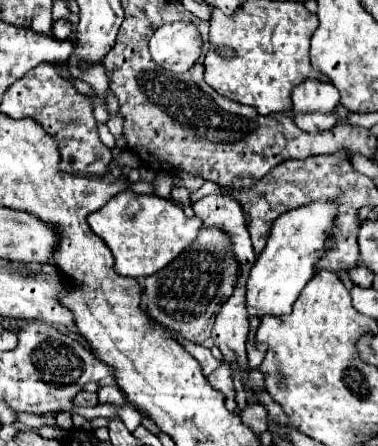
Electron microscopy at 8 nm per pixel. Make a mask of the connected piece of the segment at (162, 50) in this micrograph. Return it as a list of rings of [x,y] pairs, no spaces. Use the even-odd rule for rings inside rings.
[[[173,22],[157,28],[149,46],[153,60],[161,68],[171,72],[187,72],[201,54],[201,36],[197,26]]]

